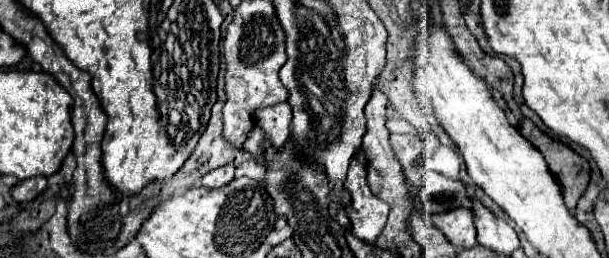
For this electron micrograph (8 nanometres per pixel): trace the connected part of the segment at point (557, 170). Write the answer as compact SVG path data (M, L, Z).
M522 120L520 124L520 132L526 140L530 140L530 144L542 152L542 156L548 162L550 172L554 174L554 178L558 178L562 192L564 192L564 200L570 212L574 212L578 198L582 196L582 192L586 190L588 182L590 182L590 166L586 160L582 160L572 148L568 148L566 144L546 136L534 122L530 120Z

